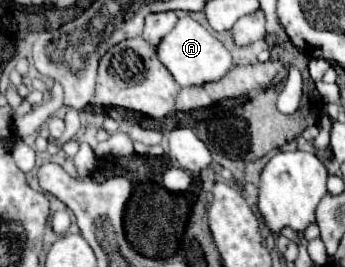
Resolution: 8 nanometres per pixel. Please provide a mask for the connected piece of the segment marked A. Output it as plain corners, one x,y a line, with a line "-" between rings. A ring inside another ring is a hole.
182,16
178,20
176,28
160,42
156,54
182,88
194,86
194,84
216,82
224,78
226,72
232,68
232,54
224,48
224,44
190,16

